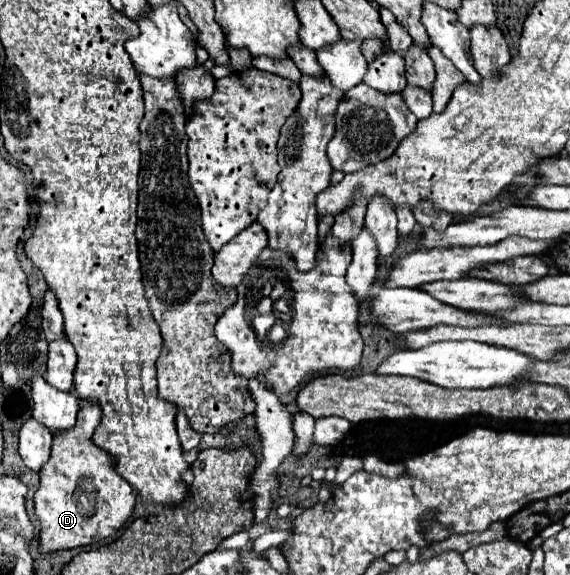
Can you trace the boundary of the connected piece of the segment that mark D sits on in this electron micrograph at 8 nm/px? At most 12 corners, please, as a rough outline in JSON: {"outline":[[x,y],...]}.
{"outline":[[98,401],[54,433],[34,493],[40,551],[94,545],[134,489],[92,443]]}

